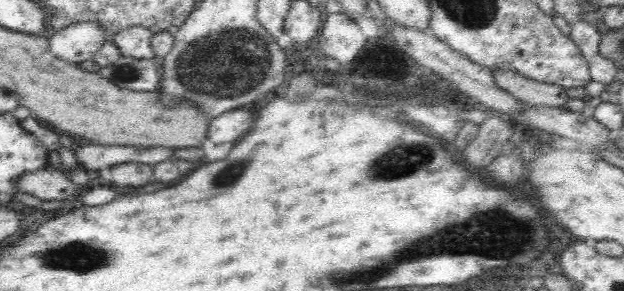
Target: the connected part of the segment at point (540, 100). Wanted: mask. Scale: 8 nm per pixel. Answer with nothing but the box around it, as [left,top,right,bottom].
[493,71,573,108]

